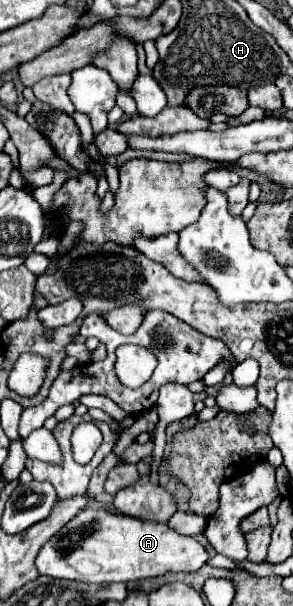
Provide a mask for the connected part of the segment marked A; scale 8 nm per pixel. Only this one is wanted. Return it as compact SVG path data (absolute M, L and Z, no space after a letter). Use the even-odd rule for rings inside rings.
M85 507L63 527L63 531L45 543L43 551L39 551L35 559L35 565L41 575L55 579L83 583L129 583L147 577L163 577L171 571L197 571L207 563L207 559L207 549L195 537L185 537L167 523L109 513L101 507ZM77 529L79 537L67 537Z

